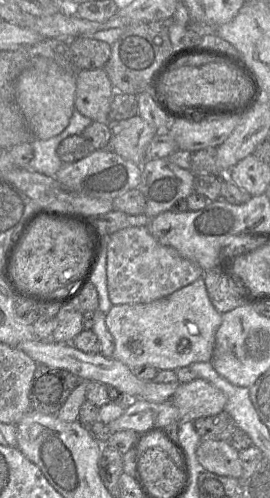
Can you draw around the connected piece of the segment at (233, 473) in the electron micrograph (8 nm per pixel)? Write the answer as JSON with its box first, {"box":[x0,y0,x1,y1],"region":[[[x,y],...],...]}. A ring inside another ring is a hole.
{"box":[196,440,242,479],"region":[[[202,440],[196,455],[199,464],[206,471],[236,479],[242,475],[238,451],[227,441]]]}

